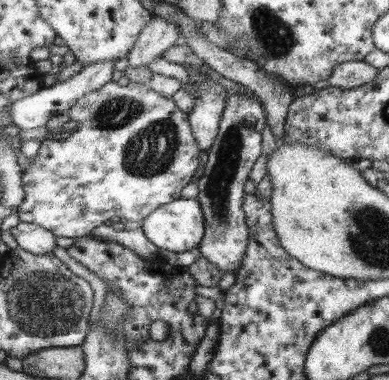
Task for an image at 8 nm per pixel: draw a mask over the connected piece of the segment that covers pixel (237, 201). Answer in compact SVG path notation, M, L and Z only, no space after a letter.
M247 95L228 96L216 142L207 154L205 172L196 182L200 190L196 200L203 208L207 224L199 252L221 273L237 273L245 258L250 234L242 208L246 196L243 189L255 162L263 154L263 141L268 141L265 122L260 101Z

